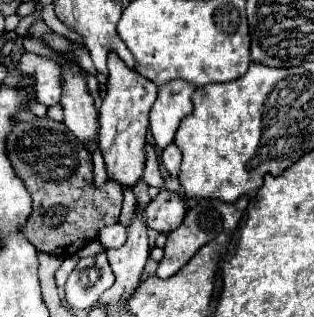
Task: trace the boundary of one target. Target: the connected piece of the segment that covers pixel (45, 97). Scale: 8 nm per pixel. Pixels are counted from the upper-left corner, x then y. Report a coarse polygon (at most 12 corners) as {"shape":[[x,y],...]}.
{"shape":[[23,53],[17,73],[33,77],[35,101],[59,103],[61,79],[55,61]]}

